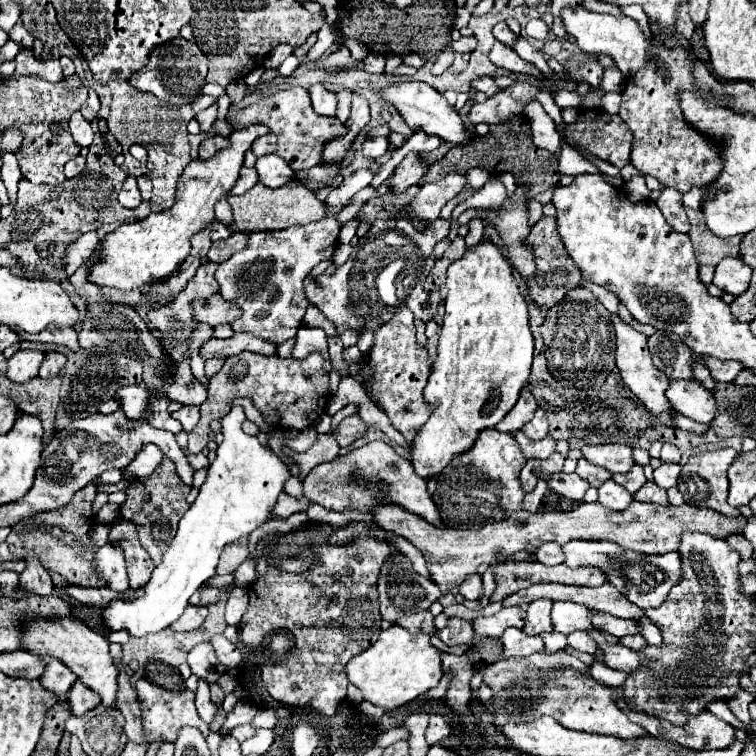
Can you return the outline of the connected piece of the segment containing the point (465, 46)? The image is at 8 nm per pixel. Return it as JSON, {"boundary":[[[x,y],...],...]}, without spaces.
{"boundary":[[[470,36],[470,38],[460,38],[460,40],[456,40],[456,42],[452,44],[452,50],[454,50],[454,52],[460,52],[460,54],[464,54],[464,52],[474,52],[474,50],[476,50],[476,38],[474,38],[474,36]]]}

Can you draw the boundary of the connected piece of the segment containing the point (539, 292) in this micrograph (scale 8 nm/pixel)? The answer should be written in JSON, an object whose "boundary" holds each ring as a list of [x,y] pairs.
{"boundary":[[[550,216],[540,218],[532,226],[528,238],[524,238],[524,244],[532,250],[532,254],[536,258],[536,276],[538,276],[534,282],[526,282],[528,294],[540,310],[548,310],[560,298],[564,298],[564,294],[568,290],[572,290],[580,284],[580,270],[576,270],[576,266],[572,266],[572,260],[568,258],[568,254],[564,250],[564,244],[560,242],[560,236],[556,234],[556,220],[550,218]]]}

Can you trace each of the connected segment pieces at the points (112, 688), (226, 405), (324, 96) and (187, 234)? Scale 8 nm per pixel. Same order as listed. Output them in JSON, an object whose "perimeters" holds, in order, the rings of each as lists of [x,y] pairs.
{"perimeters":[[[[24,614],[20,618],[22,628],[22,650],[36,654],[36,656],[52,656],[64,662],[88,688],[98,692],[102,696],[104,706],[116,706],[116,666],[112,664],[112,656],[108,652],[108,640],[88,626],[84,626],[80,620],[72,616],[54,616],[44,618],[36,614]]],[[[240,352],[236,356],[226,358],[222,370],[210,378],[208,400],[200,406],[200,422],[190,432],[188,452],[198,454],[206,448],[210,422],[222,418],[230,410],[230,402],[236,396],[250,398],[262,416],[276,428],[296,428],[304,430],[316,424],[316,420],[324,414],[326,402],[330,394],[330,380],[324,368],[324,354],[312,352],[302,360],[296,358],[280,358],[280,356],[260,356],[252,352]]],[[[314,84],[308,88],[310,98],[312,98],[312,106],[318,114],[322,116],[334,116],[336,112],[336,94],[328,92],[322,84]]],[[[254,124],[244,130],[234,130],[230,136],[230,148],[220,150],[214,158],[208,160],[192,160],[178,180],[176,204],[170,210],[156,214],[152,212],[144,220],[122,224],[98,242],[98,258],[94,260],[88,272],[88,280],[98,286],[134,290],[142,284],[160,282],[172,272],[176,272],[184,258],[190,254],[190,238],[214,220],[214,204],[236,184],[238,172],[244,164],[244,152],[252,146],[258,136],[266,132],[268,128],[262,124]]]]}

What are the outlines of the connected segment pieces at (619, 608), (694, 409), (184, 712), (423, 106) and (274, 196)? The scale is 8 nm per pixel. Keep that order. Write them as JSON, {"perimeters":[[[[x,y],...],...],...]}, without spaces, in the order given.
{"perimeters":[[[[540,584],[530,586],[528,590],[520,590],[504,600],[504,606],[526,606],[534,600],[550,598],[550,600],[570,600],[582,606],[588,606],[590,610],[608,612],[618,618],[638,618],[644,616],[644,612],[638,606],[632,606],[616,588],[602,584],[598,588],[588,586],[560,586],[560,584]]],[[[698,380],[692,382],[670,382],[668,400],[676,410],[696,422],[710,424],[716,418],[718,402],[716,398],[704,390]]],[[[140,678],[136,682],[136,696],[140,702],[140,712],[142,712],[142,726],[144,726],[144,734],[148,744],[152,742],[174,742],[176,734],[180,730],[180,726],[194,726],[198,728],[204,736],[210,734],[208,726],[200,720],[200,716],[196,714],[196,706],[194,706],[194,694],[190,690],[182,690],[182,692],[172,692],[166,688],[160,688],[144,678]]],[[[400,82],[400,84],[390,84],[390,86],[384,86],[380,90],[380,98],[392,106],[396,106],[396,110],[400,112],[400,116],[404,118],[404,122],[408,124],[408,128],[412,128],[414,132],[418,130],[424,130],[426,134],[430,136],[438,136],[442,142],[450,142],[454,146],[462,146],[462,144],[468,144],[474,134],[468,132],[464,128],[464,122],[458,114],[456,108],[452,108],[446,98],[434,90],[432,86],[428,86],[426,82]]],[[[292,180],[280,190],[268,190],[268,186],[256,184],[242,196],[228,194],[228,204],[232,208],[232,222],[228,228],[232,232],[264,232],[264,230],[286,230],[290,226],[304,226],[308,222],[324,218],[324,202],[316,198],[314,192],[306,190],[298,180]]]]}

